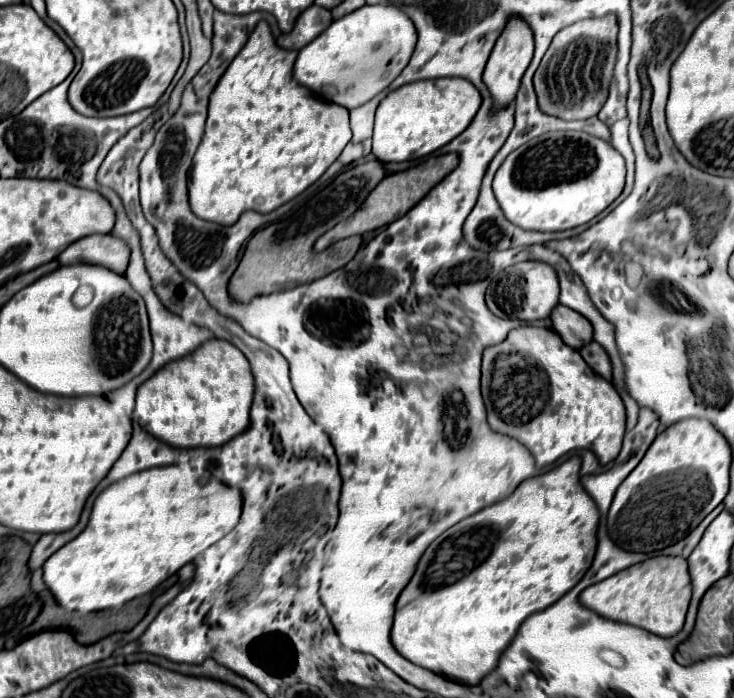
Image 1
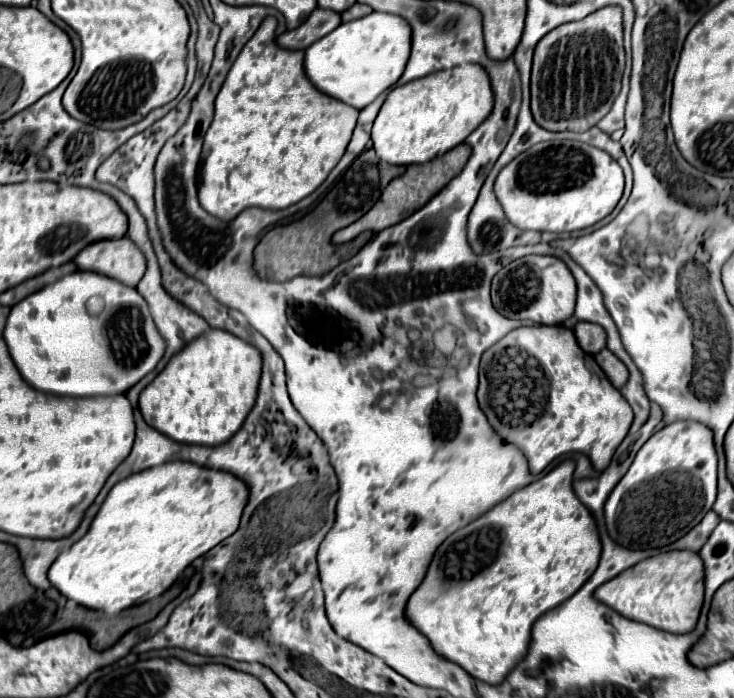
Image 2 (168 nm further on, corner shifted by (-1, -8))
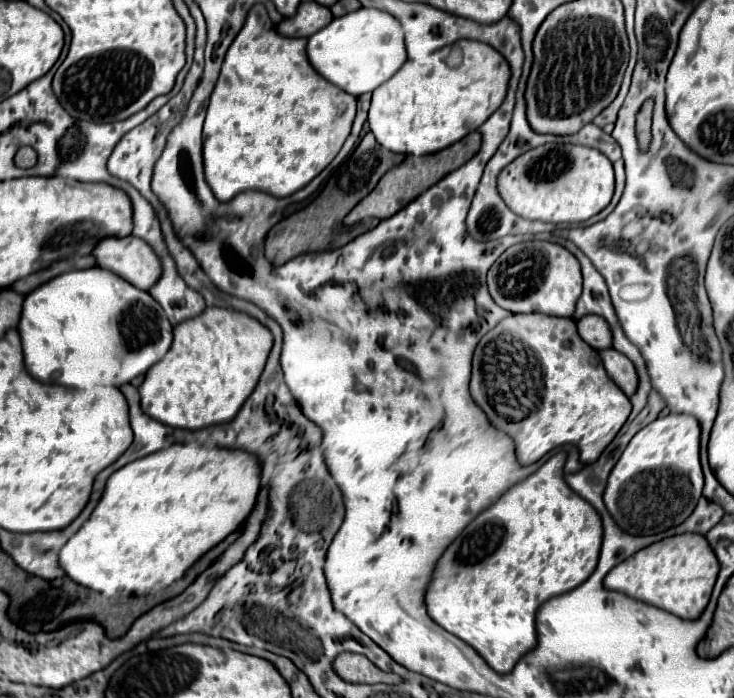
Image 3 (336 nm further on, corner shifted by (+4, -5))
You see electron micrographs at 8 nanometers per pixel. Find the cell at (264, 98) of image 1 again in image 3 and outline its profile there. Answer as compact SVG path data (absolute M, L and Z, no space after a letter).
M255 5L249 11L249 17L245 21L245 29L241 29L241 33L235 37L233 45L229 47L229 51L225 55L225 63L223 63L221 75L219 75L219 79L215 83L215 89L211 93L211 101L209 101L209 107L207 107L207 119L205 119L205 127L203 127L203 167L205 167L205 181L211 187L213 195L217 197L217 201L227 203L227 201L231 201L235 195L239 195L243 191L263 191L263 193L269 193L273 197L289 197L289 195L293 195L295 191L303 189L311 179L315 179L335 159L335 155L339 153L339 149L345 143L347 135L351 133L351 125L353 125L353 119L355 119L355 103L357 103L357 99L353 95L337 89L335 85L331 85L329 81L325 81L323 77L317 75L317 71L309 65L309 59L307 59L307 53L305 53L305 45L307 45L307 39L305 41L297 41L297 39L281 37L275 31L271 19L267 17L265 7L257 7Z

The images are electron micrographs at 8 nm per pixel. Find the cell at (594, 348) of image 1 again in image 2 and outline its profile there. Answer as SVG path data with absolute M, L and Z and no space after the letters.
M604 348L602 352L598 352L594 358L600 364L600 368L606 372L606 376L610 378L610 382L620 390L622 384L628 378L628 368L624 366L624 362L620 358L616 358L608 348Z

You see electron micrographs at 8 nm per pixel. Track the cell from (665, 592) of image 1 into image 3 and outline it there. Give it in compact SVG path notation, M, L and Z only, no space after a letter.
M685 533L653 543L633 557L613 567L605 577L605 589L619 591L681 619L697 619L709 603L713 581L717 579L717 559L703 535Z

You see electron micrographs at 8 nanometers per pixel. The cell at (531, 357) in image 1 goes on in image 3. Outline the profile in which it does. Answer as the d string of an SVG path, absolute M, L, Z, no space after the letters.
M541 313L511 315L491 329L477 345L473 355L471 397L485 411L487 419L505 431L517 449L517 461L531 465L545 453L565 443L579 443L585 437L585 463L597 461L603 449L613 441L631 413L627 395L607 377L599 353L581 341L575 321L545 317Z

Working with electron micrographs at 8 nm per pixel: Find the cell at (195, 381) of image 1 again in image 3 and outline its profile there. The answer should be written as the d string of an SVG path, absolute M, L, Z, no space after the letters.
M205 309L201 317L193 317L175 327L171 349L147 371L145 381L139 387L141 409L163 425L187 431L199 431L211 425L227 423L237 415L245 399L253 393L271 345L273 335L269 329L265 329L259 321L253 321L249 315L229 309Z

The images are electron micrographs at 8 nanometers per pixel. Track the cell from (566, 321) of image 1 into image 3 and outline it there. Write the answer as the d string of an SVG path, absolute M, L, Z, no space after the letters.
M585 315L577 321L577 329L581 339L591 345L593 349L601 351L611 347L611 331L609 325L605 323L605 319L597 317L597 315Z

